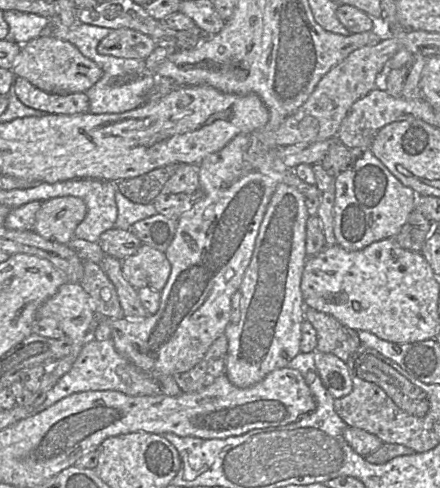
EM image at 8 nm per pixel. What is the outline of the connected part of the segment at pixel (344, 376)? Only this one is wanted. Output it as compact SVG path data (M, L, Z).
M316 351L315 366L323 386L334 399L352 391L352 379L346 362L333 354Z

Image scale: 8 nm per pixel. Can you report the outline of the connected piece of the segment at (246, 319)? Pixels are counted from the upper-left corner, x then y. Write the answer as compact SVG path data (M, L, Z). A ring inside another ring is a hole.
M279 183L267 205L261 221L254 250L244 273L239 291L241 299L241 318L237 323L226 327L228 355L226 376L238 388L248 388L262 381L270 372L288 367L290 361L300 353L301 326L305 304L300 288L306 260L306 222L309 217L306 197L296 187Z

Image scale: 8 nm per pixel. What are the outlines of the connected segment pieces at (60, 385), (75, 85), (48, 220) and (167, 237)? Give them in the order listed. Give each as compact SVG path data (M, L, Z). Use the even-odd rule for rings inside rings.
M92 329L92 335L84 344L71 369L47 393L45 401L35 409L34 414L49 408L59 400L74 393L97 390L115 390L129 396L155 396L162 394L160 386L153 377L117 352L112 338L98 341L93 337Z
M40 35L22 45L12 71L15 77L25 78L35 87L55 94L85 92L102 76L102 69L73 44L51 35Z
M75 196L55 197L43 201L36 213L34 231L42 238L67 244L87 213L85 202Z
M157 213L134 223L130 231L142 244L165 252L174 238L177 224L177 220Z

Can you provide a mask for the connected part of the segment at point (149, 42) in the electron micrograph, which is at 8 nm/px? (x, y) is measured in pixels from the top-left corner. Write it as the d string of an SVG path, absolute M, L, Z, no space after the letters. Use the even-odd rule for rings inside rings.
M119 28L101 40L97 50L101 54L119 58L145 60L156 48L157 43L148 35L130 28Z

